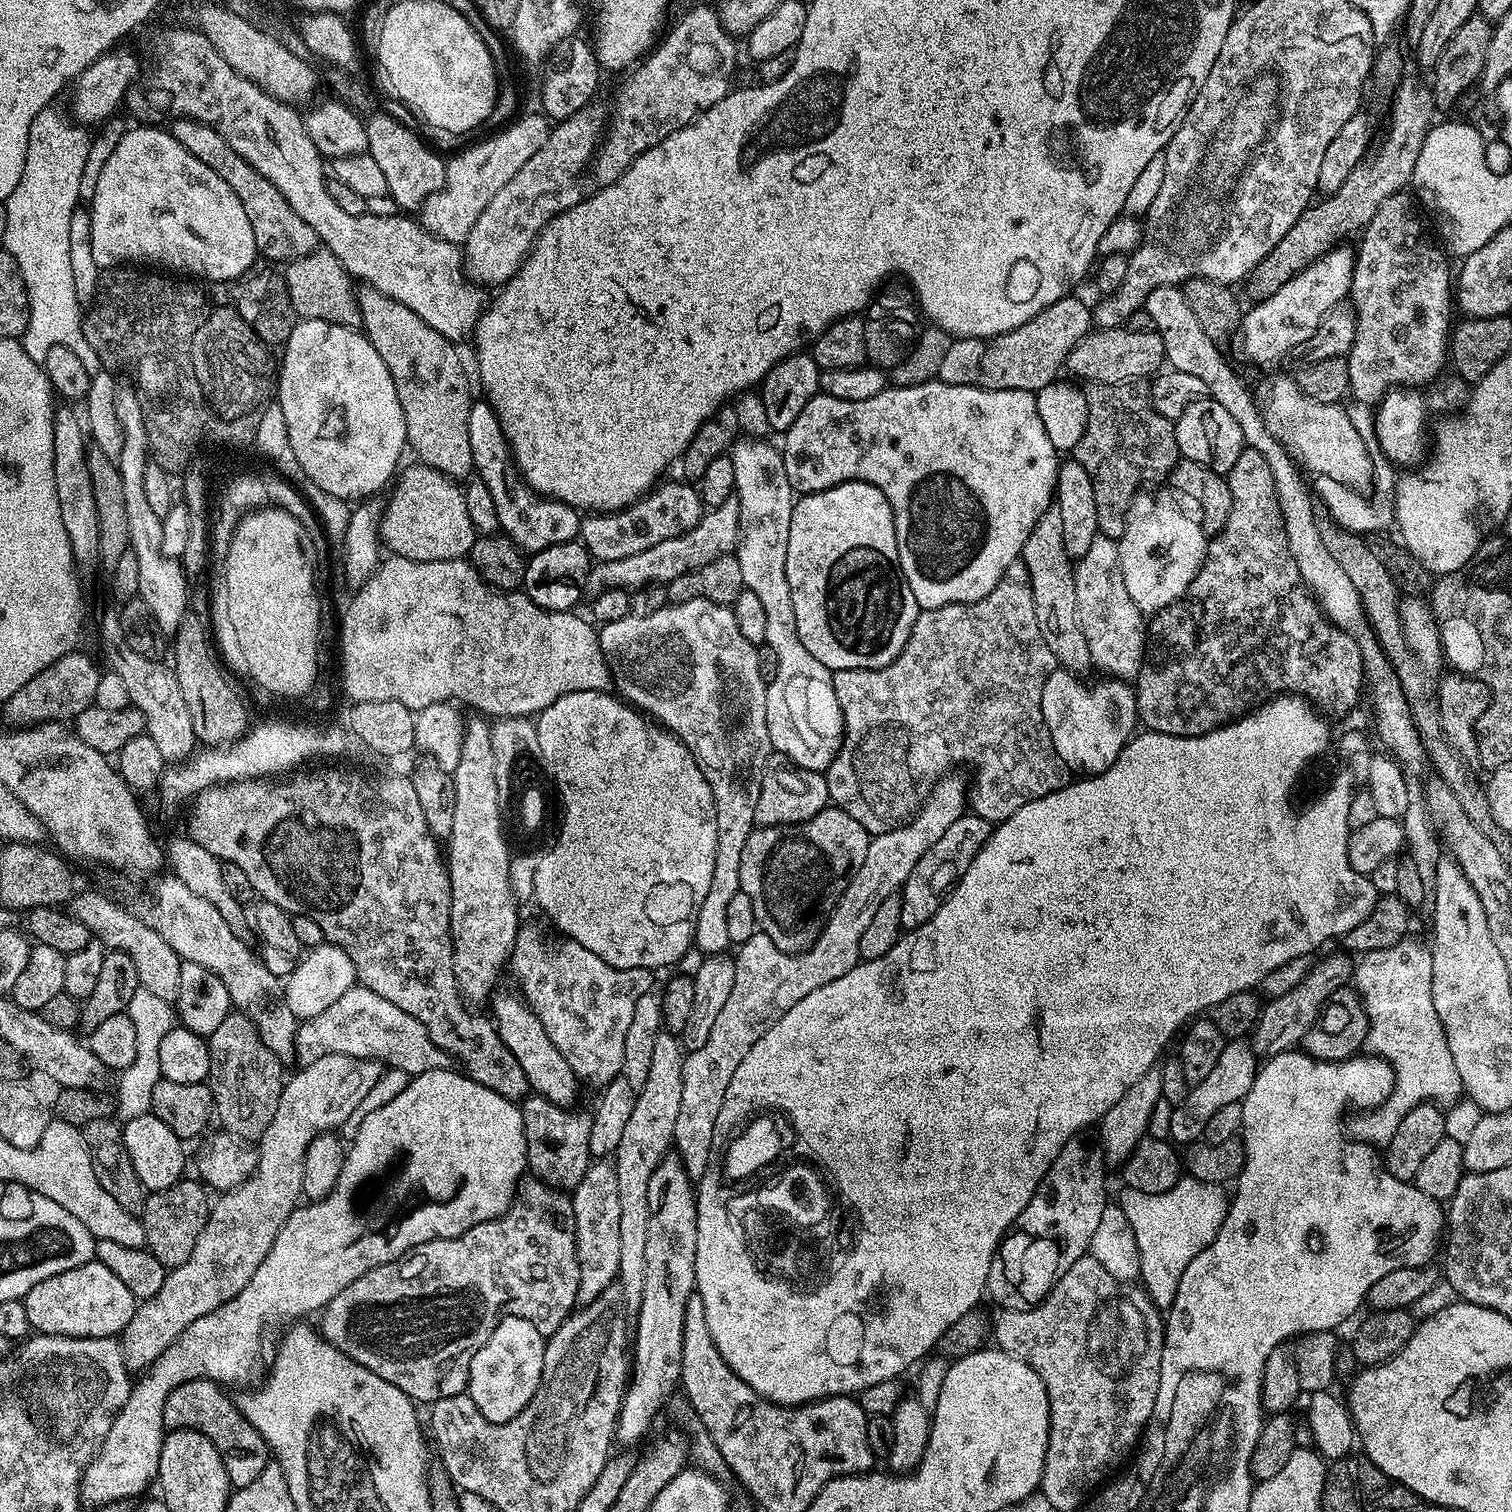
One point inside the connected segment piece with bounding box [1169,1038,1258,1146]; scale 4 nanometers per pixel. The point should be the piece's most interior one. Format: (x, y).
(1234, 1073)

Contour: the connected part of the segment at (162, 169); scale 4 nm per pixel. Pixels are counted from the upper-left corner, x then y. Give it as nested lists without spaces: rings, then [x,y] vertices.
[[[132,126],[127,129],[114,154],[102,167],[90,201],[93,254],[98,268],[115,268],[131,262],[136,266],[155,266],[176,274],[183,273],[180,271],[185,268],[189,277],[204,282],[241,279],[253,267],[251,264],[258,260],[258,253],[254,230],[250,230],[238,194],[234,194],[234,190],[230,190],[230,186],[226,186],[226,182],[206,166],[206,162],[198,162],[182,142],[174,139],[171,131],[164,129],[163,132],[160,126],[136,127],[140,128]]]

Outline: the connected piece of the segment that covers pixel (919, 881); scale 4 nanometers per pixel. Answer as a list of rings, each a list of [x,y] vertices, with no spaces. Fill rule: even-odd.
[[[965,814],[950,826],[950,830],[946,830],[946,834],[942,834],[942,838],[938,838],[938,842],[934,842],[934,846],[930,846],[930,850],[926,850],[926,854],[922,854],[922,858],[918,858],[918,866],[910,870],[910,878],[906,878],[899,893],[902,929],[911,930],[922,926],[936,913],[938,906],[944,903],[945,896],[952,891],[952,885],[958,883],[960,876],[970,866],[974,854],[982,850],[992,829],[993,825],[981,816]]]

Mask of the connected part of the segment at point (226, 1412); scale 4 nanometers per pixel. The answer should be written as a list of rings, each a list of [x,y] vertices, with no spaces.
[[[191,1380],[182,1382],[174,1390],[170,1390],[170,1398],[166,1398],[166,1406],[162,1406],[162,1422],[165,1429],[193,1428],[198,1434],[210,1438],[214,1442],[214,1450],[218,1450],[218,1458],[222,1458],[222,1466],[226,1466],[226,1474],[230,1478],[233,1489],[250,1486],[258,1474],[270,1463],[268,1444],[254,1430],[254,1426],[240,1412],[240,1405],[231,1400],[223,1392],[221,1385],[215,1380]]]

